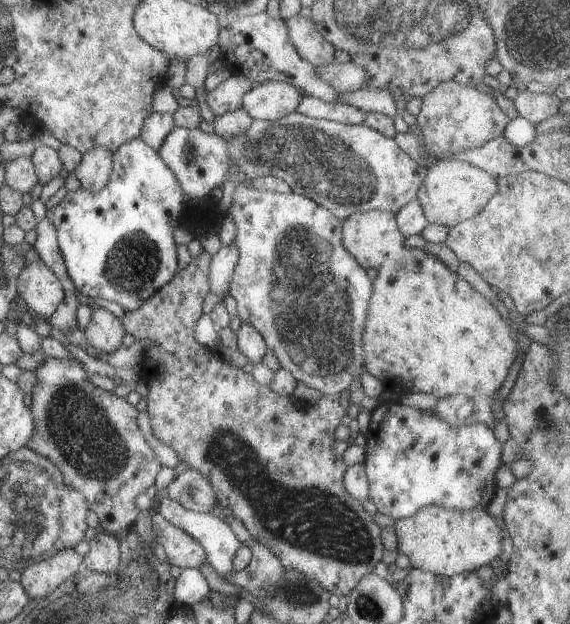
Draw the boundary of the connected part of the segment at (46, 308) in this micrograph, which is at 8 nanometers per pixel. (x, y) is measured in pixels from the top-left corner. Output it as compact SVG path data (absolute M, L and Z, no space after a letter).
M40 259L21 268L16 278L16 290L27 310L44 320L53 313L63 297L59 280Z

